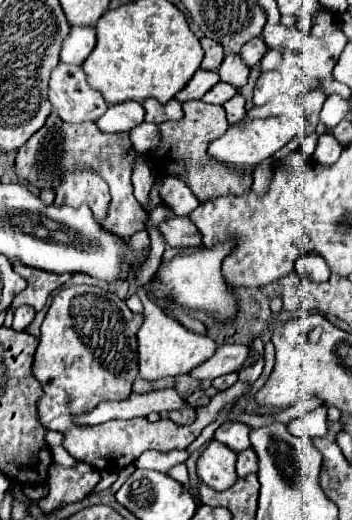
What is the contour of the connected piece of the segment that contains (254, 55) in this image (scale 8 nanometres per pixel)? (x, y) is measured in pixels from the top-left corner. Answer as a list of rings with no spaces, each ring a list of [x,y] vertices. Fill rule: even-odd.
[[[256,37],[256,39],[250,39],[248,43],[242,45],[240,57],[244,59],[244,63],[248,67],[252,67],[252,65],[256,65],[264,57],[264,53],[266,53],[266,43],[260,37]]]

